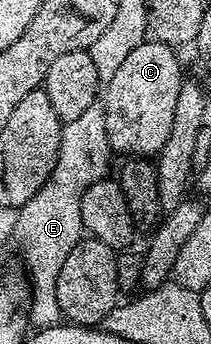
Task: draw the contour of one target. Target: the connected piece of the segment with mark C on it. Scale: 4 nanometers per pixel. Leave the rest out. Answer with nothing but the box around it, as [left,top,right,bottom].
[104,40,184,156]

